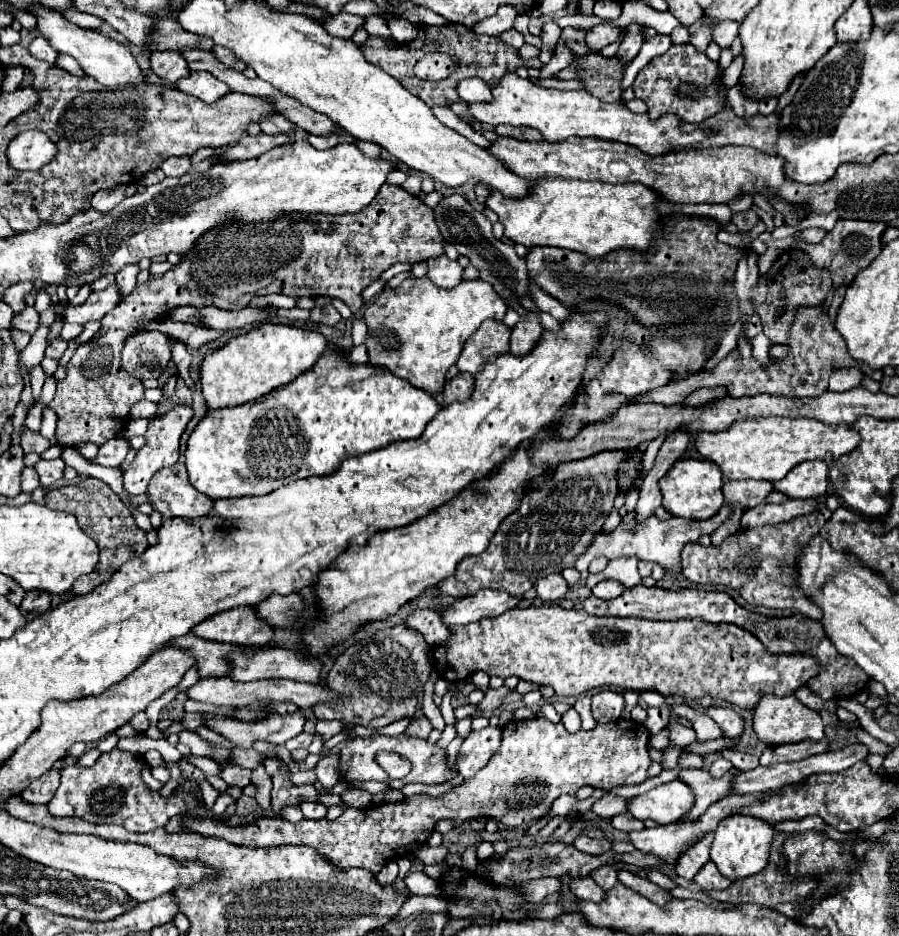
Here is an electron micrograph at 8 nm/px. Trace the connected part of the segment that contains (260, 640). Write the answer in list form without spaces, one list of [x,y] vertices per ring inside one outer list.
[[[243,606],[237,610],[225,610],[225,614],[215,614],[213,618],[199,622],[197,626],[193,626],[193,634],[197,638],[213,640],[213,642],[227,642],[239,646],[265,646],[273,638],[273,626],[259,620],[253,606]]]

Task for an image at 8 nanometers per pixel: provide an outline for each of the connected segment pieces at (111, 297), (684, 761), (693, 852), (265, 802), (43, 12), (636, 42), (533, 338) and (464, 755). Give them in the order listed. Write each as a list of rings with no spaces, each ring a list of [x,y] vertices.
[[[117,284],[107,286],[101,292],[89,294],[85,304],[81,306],[69,306],[65,314],[65,322],[75,322],[75,324],[87,324],[89,320],[101,320],[105,314],[109,314],[119,302],[121,302],[121,292]]]
[[[683,752],[679,756],[679,768],[701,768],[703,766],[703,758],[699,754],[693,754],[693,752]]]
[[[707,834],[693,848],[685,850],[685,854],[681,854],[681,858],[675,864],[675,874],[681,876],[681,878],[685,878],[685,880],[691,880],[709,862],[711,842],[713,842],[713,834]]]
[[[263,762],[252,771],[251,783],[257,788],[257,804],[261,810],[269,810],[271,808],[271,790],[273,782],[271,776],[264,769]]]
[[[33,6],[33,8],[29,8],[29,12],[33,12],[37,16],[39,32],[43,34],[43,38],[47,38],[49,44],[57,52],[71,54],[81,64],[83,72],[87,76],[95,78],[99,84],[111,88],[111,86],[137,86],[137,84],[143,84],[145,82],[145,76],[143,76],[141,68],[137,66],[135,58],[131,56],[131,52],[123,44],[119,44],[113,38],[101,34],[99,30],[87,30],[87,28],[73,26],[59,12],[55,12],[51,8]]]
[[[633,24],[627,28],[627,36],[625,40],[619,44],[619,50],[617,50],[617,58],[625,64],[629,64],[641,50],[641,44],[643,44],[643,36],[641,36],[641,26],[639,24]]]
[[[527,312],[525,316],[519,318],[519,322],[513,328],[511,334],[511,354],[515,356],[523,356],[527,352],[531,352],[539,340],[539,336],[543,334],[541,328],[541,320],[537,312]]]
[[[487,726],[483,730],[471,732],[463,740],[463,746],[457,756],[459,774],[463,778],[473,778],[473,774],[477,774],[477,770],[481,770],[485,766],[485,762],[489,762],[489,758],[497,752],[499,742],[501,742],[499,728]]]

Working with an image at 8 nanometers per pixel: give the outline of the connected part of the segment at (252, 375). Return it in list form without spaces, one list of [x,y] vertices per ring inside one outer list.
[[[265,324],[243,336],[235,336],[223,348],[211,350],[201,366],[201,390],[207,406],[217,410],[253,402],[293,382],[299,374],[309,372],[325,348],[327,340],[323,334],[283,324]]]

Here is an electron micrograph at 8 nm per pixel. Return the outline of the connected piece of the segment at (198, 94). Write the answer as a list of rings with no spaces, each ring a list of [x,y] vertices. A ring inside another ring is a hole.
[[[191,72],[189,78],[183,78],[181,82],[177,82],[177,88],[185,94],[191,94],[203,102],[215,102],[217,98],[223,98],[225,94],[229,94],[229,86],[221,80],[217,80],[213,74],[209,72]]]

